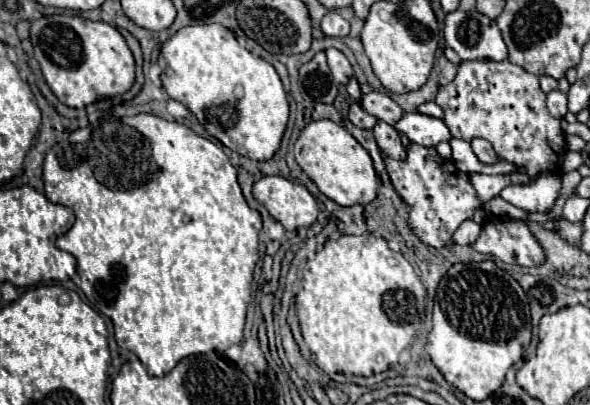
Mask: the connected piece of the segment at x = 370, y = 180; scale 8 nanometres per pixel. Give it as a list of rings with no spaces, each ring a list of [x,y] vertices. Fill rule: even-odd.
[[[321,119],[309,123],[295,141],[295,159],[303,173],[319,187],[323,195],[339,205],[367,205],[377,197],[379,179],[369,153],[341,125]]]

